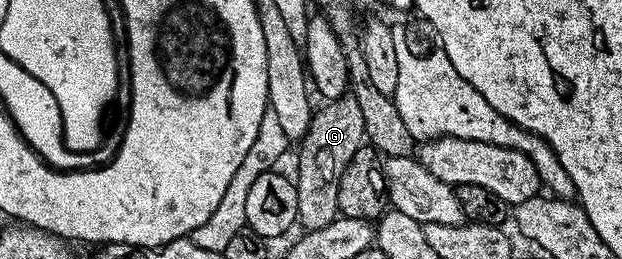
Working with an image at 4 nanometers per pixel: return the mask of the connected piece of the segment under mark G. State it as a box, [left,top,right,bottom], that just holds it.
[296,94,366,231]

